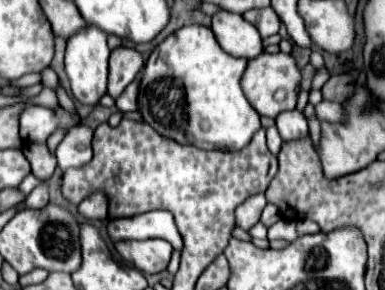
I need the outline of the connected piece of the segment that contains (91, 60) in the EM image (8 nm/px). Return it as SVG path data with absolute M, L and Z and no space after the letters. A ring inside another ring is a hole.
M88 25L80 31L76 31L66 41L66 59L64 59L64 71L70 81L72 97L84 105L96 105L100 97L106 93L106 77L108 77L108 57L110 49L106 43L106 33L94 25Z

